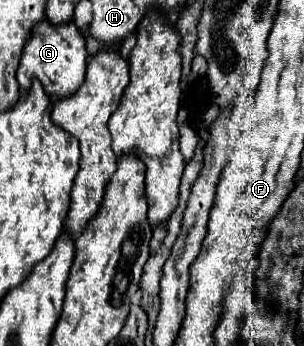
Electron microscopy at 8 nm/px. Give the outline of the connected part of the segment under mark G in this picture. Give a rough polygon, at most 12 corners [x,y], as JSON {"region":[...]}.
{"region":[[72,21],[34,27],[16,79],[52,99],[84,83],[88,53]]}

